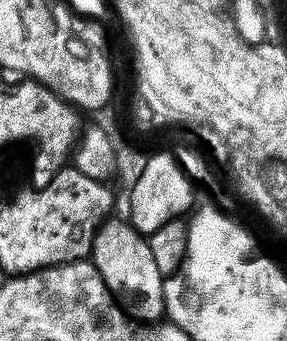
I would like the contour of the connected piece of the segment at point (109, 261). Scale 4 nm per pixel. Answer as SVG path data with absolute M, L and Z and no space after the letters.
M111 217L102 224L102 227L94 238L92 262L94 268L100 273L100 277L104 277L104 285L108 285L108 289L112 293L114 300L121 305L123 311L131 319L137 319L140 323L155 324L166 315L164 277L160 273L160 269L156 269L156 261L152 257L149 238L143 232L138 231L133 223L127 221L125 218L122 219Z

